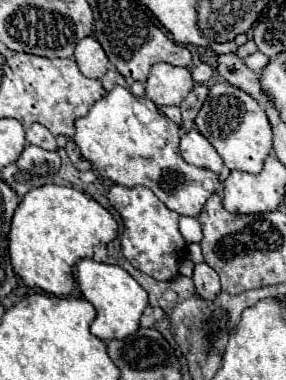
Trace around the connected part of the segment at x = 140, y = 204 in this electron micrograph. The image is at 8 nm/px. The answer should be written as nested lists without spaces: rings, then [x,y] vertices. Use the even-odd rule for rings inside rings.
[[[114,185],[108,191],[110,205],[120,213],[122,217],[122,253],[124,257],[136,267],[138,271],[158,279],[158,281],[172,281],[178,277],[178,263],[184,257],[186,241],[178,231],[178,219],[180,215],[170,211],[148,187],[134,187],[126,189],[122,185]]]

